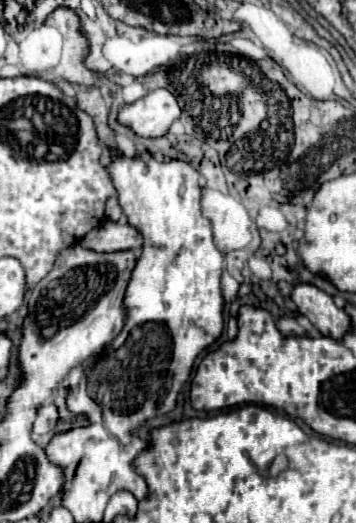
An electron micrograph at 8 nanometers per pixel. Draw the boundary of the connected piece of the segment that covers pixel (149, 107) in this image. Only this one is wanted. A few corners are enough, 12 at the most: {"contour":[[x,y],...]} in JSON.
{"contour":[[166,88],[126,104],[118,120],[158,138],[182,110]]}

